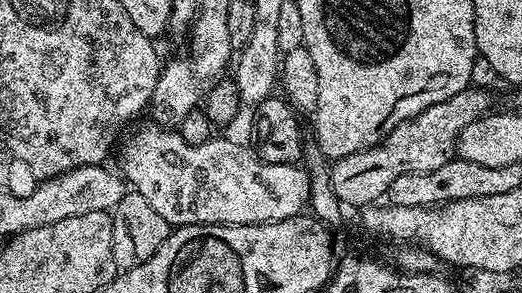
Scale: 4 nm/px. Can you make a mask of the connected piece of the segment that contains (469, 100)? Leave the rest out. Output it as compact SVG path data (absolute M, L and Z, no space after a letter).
M477 87L460 91L452 95L452 99L428 107L410 121L397 125L380 144L337 158L330 167L332 191L343 206L365 207L381 202L390 192L392 179L399 175L408 175L408 171L436 171L436 167L444 167L444 163L455 160L460 131L477 117L486 116L491 109L489 95Z

